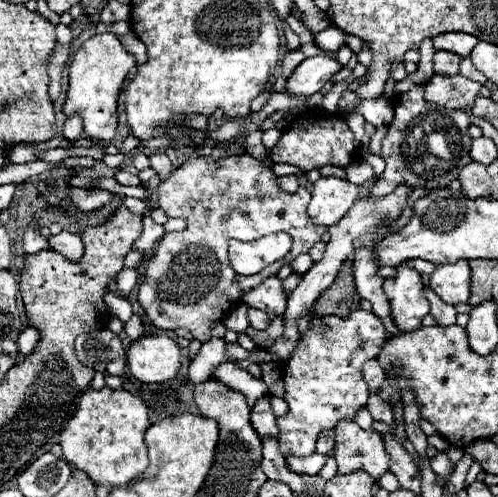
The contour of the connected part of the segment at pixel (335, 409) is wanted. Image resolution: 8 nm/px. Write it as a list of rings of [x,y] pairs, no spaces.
[[[357,309],[347,317],[315,315],[307,311],[307,317],[309,329],[301,333],[295,353],[281,367],[285,401],[289,405],[289,413],[277,417],[279,451],[283,457],[309,457],[315,451],[321,431],[335,429],[339,421],[357,415],[369,397],[361,367],[365,361],[377,357],[387,341],[383,323],[371,311]]]

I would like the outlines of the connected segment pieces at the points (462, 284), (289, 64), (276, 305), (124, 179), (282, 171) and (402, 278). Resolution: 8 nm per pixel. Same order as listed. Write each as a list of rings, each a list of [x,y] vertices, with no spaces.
[[[457,261],[453,265],[439,265],[429,275],[429,287],[449,305],[467,303],[469,283],[471,283],[471,271],[467,261]]]
[[[297,49],[297,51],[289,51],[289,53],[283,57],[283,63],[281,63],[283,75],[289,77],[289,75],[295,71],[295,67],[297,67],[303,59],[305,59],[305,55],[303,55],[299,49]]]
[[[269,277],[255,289],[245,291],[241,295],[241,301],[247,303],[249,307],[257,307],[265,313],[275,313],[275,315],[283,315],[283,311],[287,307],[287,297],[285,297],[283,285],[277,277]]]
[[[117,171],[117,175],[115,175],[115,181],[119,183],[119,185],[141,185],[141,179],[135,175],[135,173],[129,173],[129,171]]]
[[[275,164],[272,167],[274,173],[278,176],[287,176],[287,175],[296,175],[296,176],[303,176],[305,173],[301,171],[299,168],[289,165],[289,164]]]
[[[407,261],[395,269],[395,277],[385,279],[383,283],[383,289],[391,301],[391,315],[403,333],[415,331],[421,327],[421,319],[429,313],[429,301],[423,293],[425,283]]]

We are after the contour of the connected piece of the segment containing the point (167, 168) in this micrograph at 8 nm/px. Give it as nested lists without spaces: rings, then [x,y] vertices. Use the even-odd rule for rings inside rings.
[[[153,153],[149,161],[151,161],[151,167],[161,175],[161,179],[167,179],[169,173],[173,171],[173,165],[165,153]]]

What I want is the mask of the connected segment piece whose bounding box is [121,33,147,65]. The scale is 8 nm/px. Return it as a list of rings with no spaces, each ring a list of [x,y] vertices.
[[[127,33],[127,35],[123,35],[121,37],[121,43],[127,47],[127,51],[129,53],[133,53],[135,55],[135,59],[137,59],[137,65],[143,65],[145,61],[147,61],[147,51],[145,51],[145,45],[133,35],[133,33]]]

